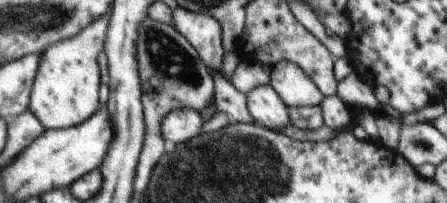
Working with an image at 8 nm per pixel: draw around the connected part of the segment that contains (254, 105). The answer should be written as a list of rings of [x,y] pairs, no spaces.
[[[271,84],[259,85],[246,93],[251,117],[264,128],[280,132],[289,125],[289,110]]]

